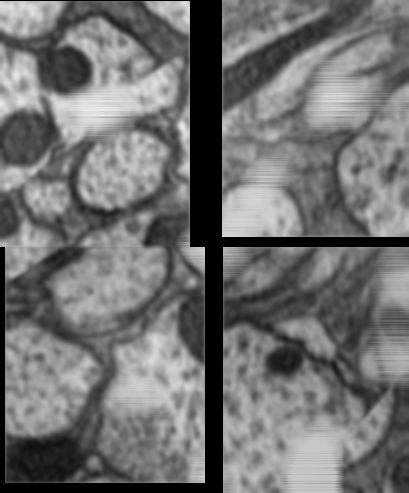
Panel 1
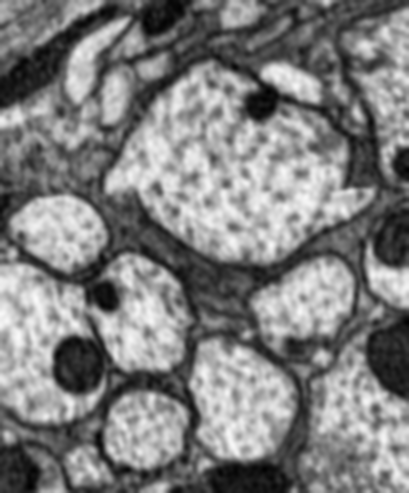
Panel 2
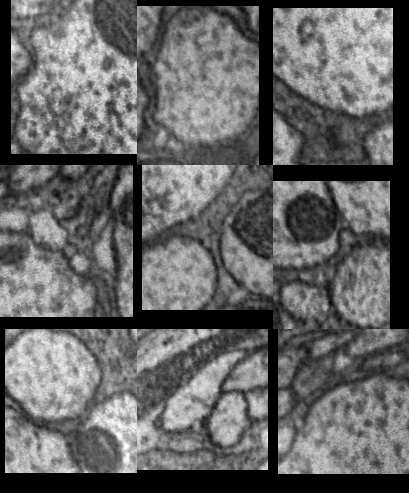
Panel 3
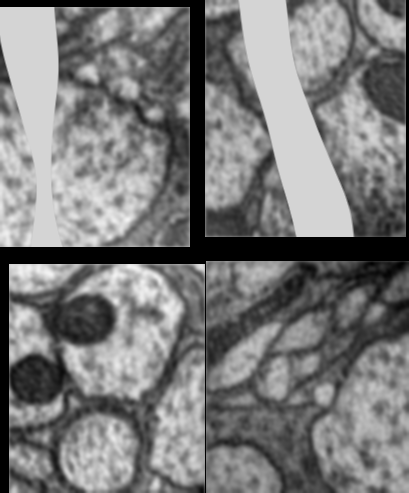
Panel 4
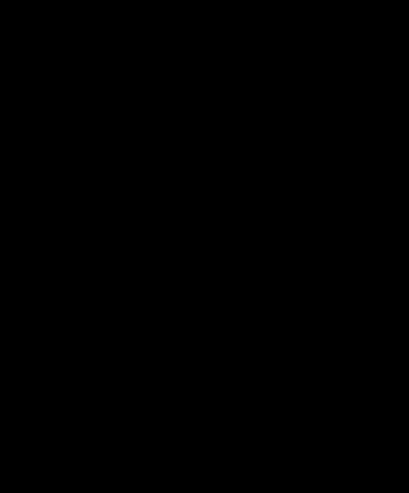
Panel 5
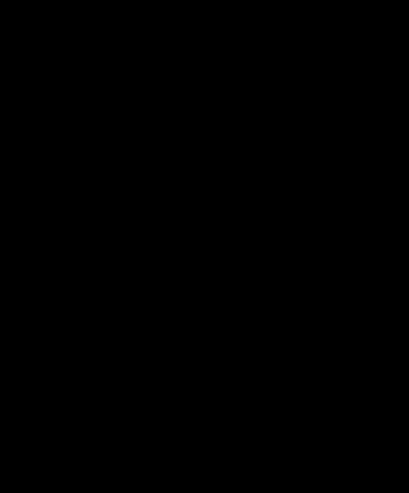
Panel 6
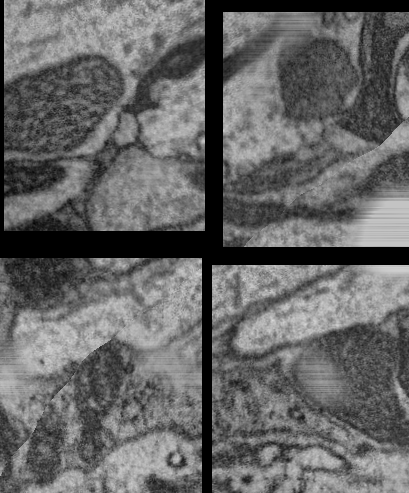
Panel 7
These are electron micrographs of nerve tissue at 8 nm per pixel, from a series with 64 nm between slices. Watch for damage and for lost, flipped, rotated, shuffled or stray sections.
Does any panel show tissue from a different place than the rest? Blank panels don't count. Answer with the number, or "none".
7

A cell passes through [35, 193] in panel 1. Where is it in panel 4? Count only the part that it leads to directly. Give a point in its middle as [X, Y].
[34, 464]

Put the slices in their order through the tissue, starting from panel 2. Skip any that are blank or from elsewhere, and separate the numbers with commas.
2, 1, 3, 4

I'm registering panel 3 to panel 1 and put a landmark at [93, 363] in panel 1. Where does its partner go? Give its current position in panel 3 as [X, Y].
[16, 48]

